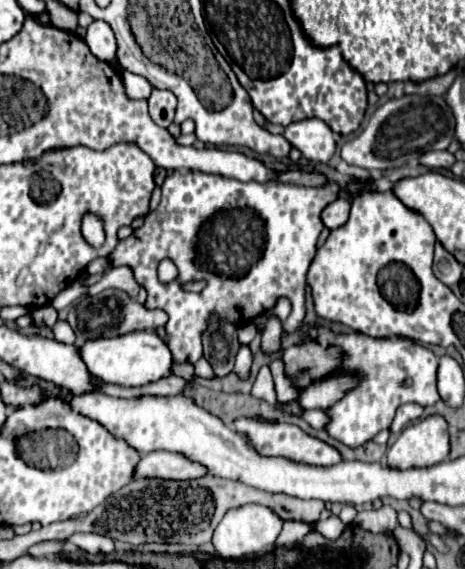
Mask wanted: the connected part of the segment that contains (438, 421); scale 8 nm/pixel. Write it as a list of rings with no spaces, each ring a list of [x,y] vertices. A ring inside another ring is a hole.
[[[432,415],[402,431],[386,453],[386,465],[392,469],[432,467],[446,461],[448,453],[448,425],[440,415]]]

